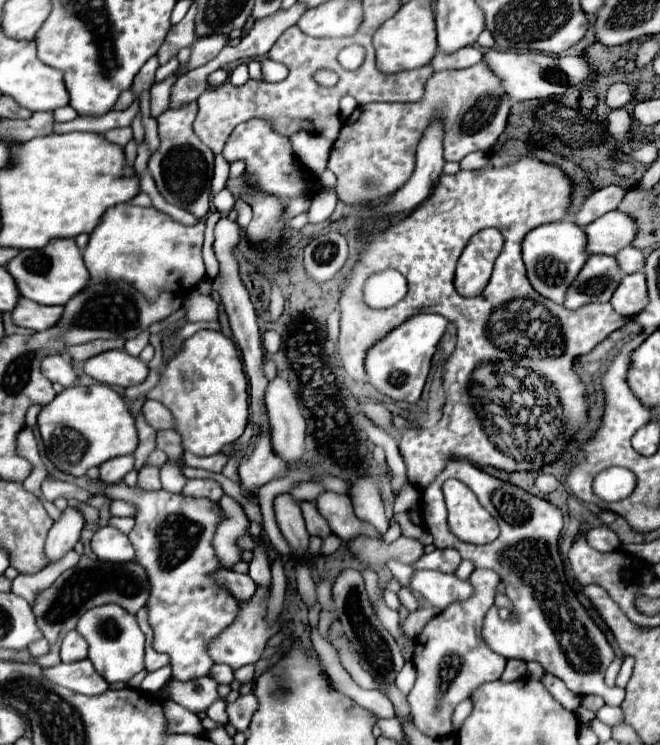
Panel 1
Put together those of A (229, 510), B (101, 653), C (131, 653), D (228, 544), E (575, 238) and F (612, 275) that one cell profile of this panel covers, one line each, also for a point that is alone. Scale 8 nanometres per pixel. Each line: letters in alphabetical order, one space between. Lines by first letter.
A D
B C
E
F

